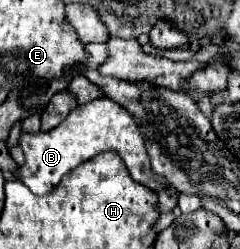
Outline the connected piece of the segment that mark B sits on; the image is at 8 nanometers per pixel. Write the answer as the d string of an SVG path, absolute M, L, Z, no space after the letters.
M99 98L89 104L77 106L51 132L21 134L19 146L25 152L25 164L19 166L17 178L23 184L27 184L33 194L51 192L61 182L61 178L65 174L69 174L71 170L75 170L79 164L85 164L87 160L91 160L93 156L97 156L101 152L113 150L121 156L121 160L125 162L131 176L139 184L147 186L149 190L153 190L159 196L157 198L157 212L161 212L161 214L171 212L177 204L177 190L171 188L171 184L167 184L167 180L163 180L163 176L155 176L155 172L151 172L151 160L147 156L145 140L143 140L141 130L137 126L137 120L133 120L133 116L123 106L119 106L117 102L113 102L109 98Z

